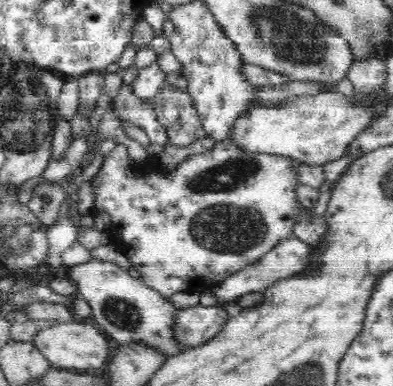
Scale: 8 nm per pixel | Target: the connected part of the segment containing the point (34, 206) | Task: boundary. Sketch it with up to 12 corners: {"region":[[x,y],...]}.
{"region":[[55,181],[33,186],[27,204],[44,226],[59,218],[66,200]]}

